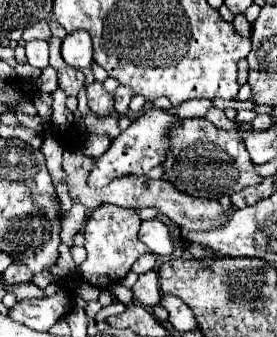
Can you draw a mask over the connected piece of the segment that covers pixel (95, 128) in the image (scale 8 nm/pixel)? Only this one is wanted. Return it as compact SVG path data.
M88 112L88 116L84 119L86 130L91 133L104 133L110 136L110 140L118 138L120 128L118 128L118 114L110 114L106 118L94 118L94 114Z

